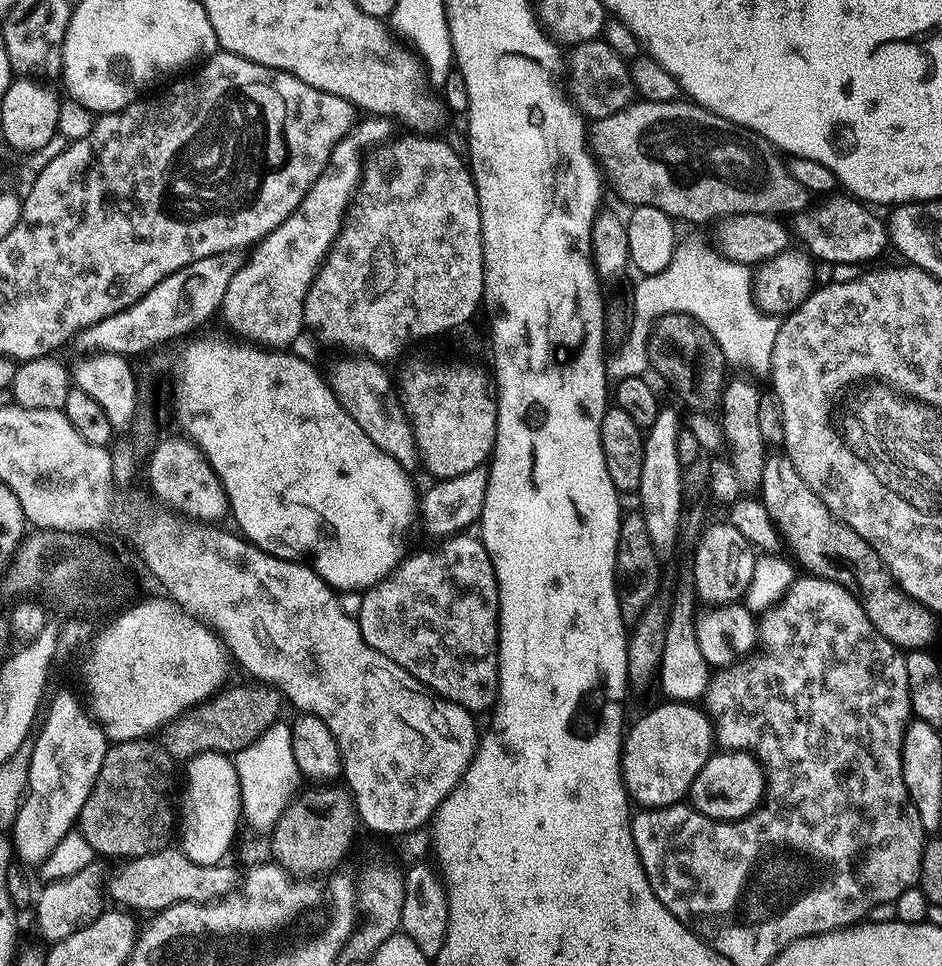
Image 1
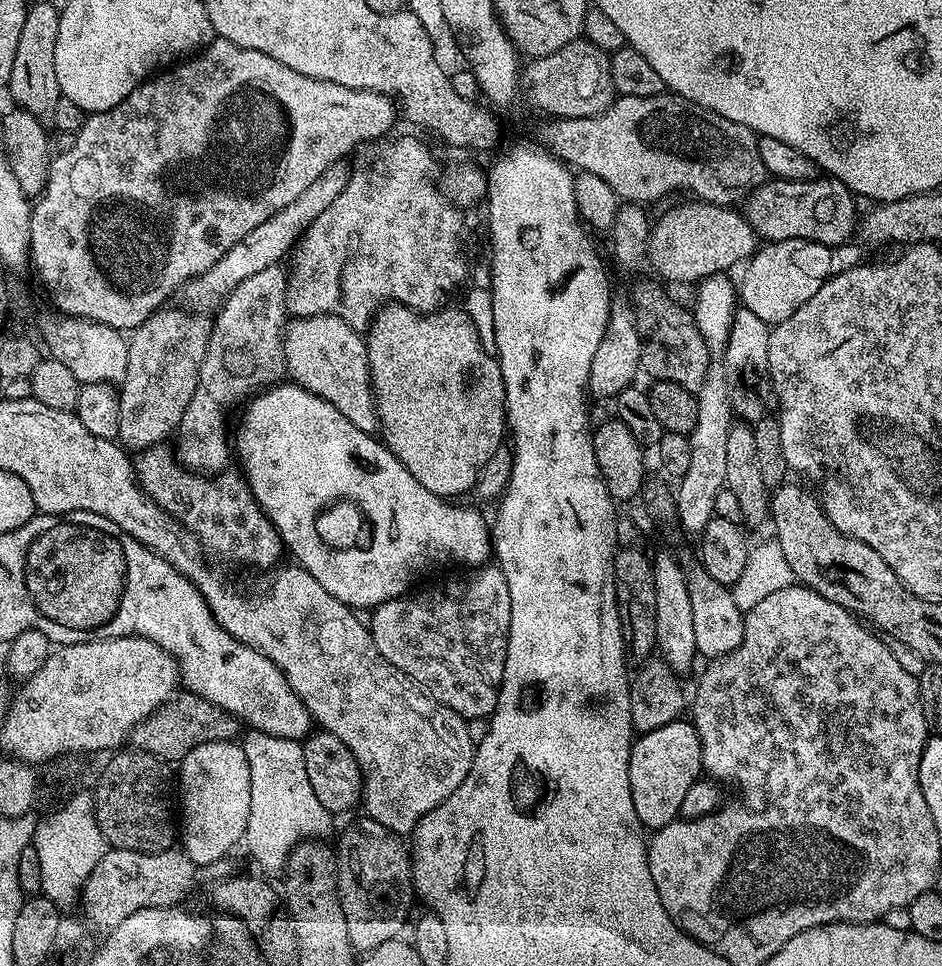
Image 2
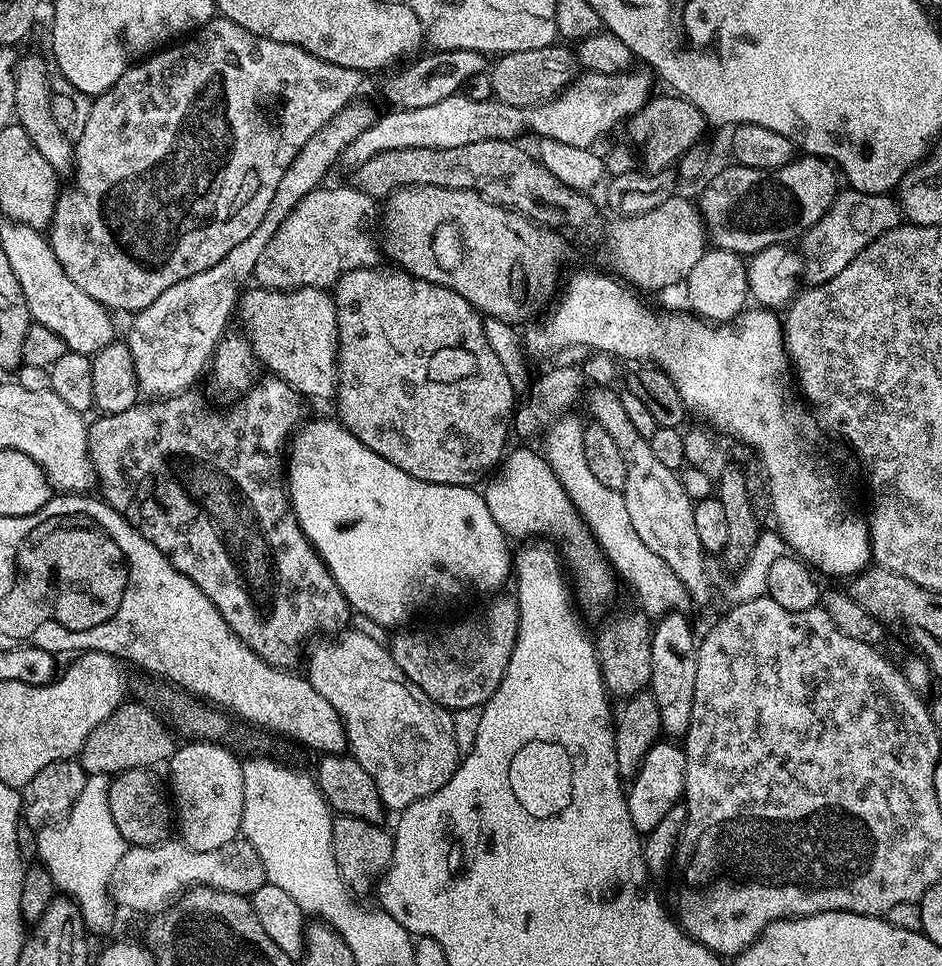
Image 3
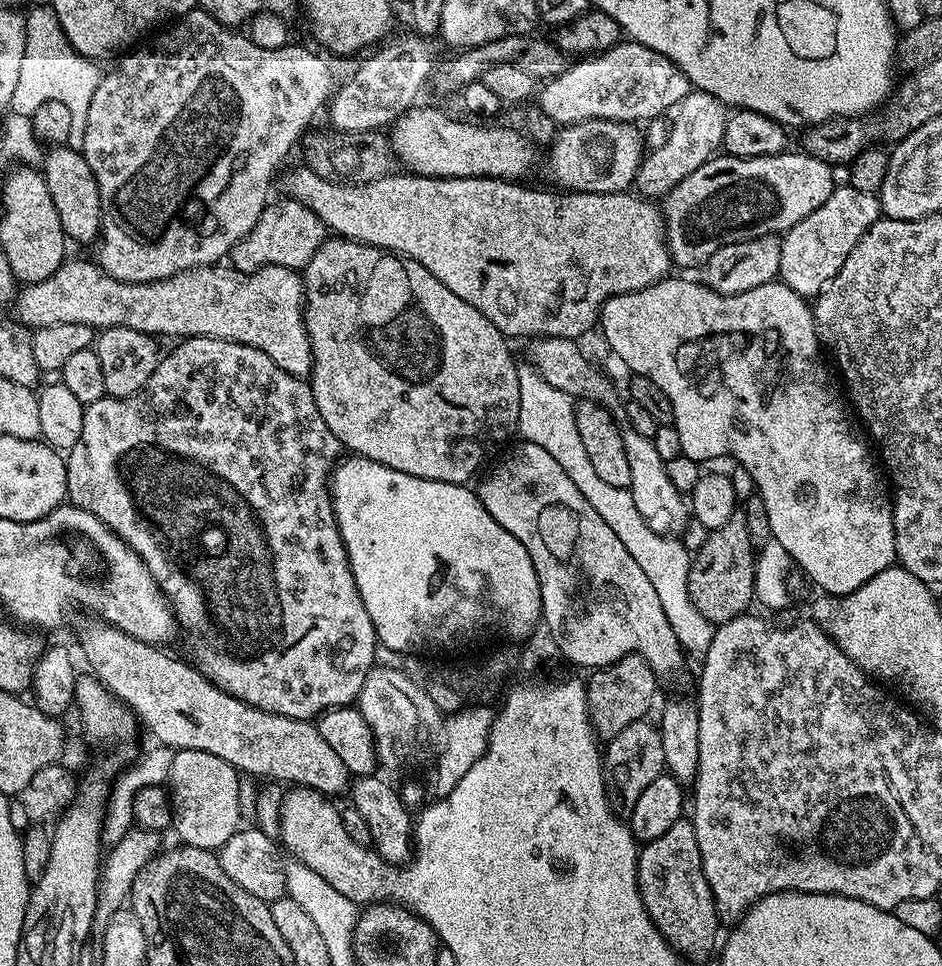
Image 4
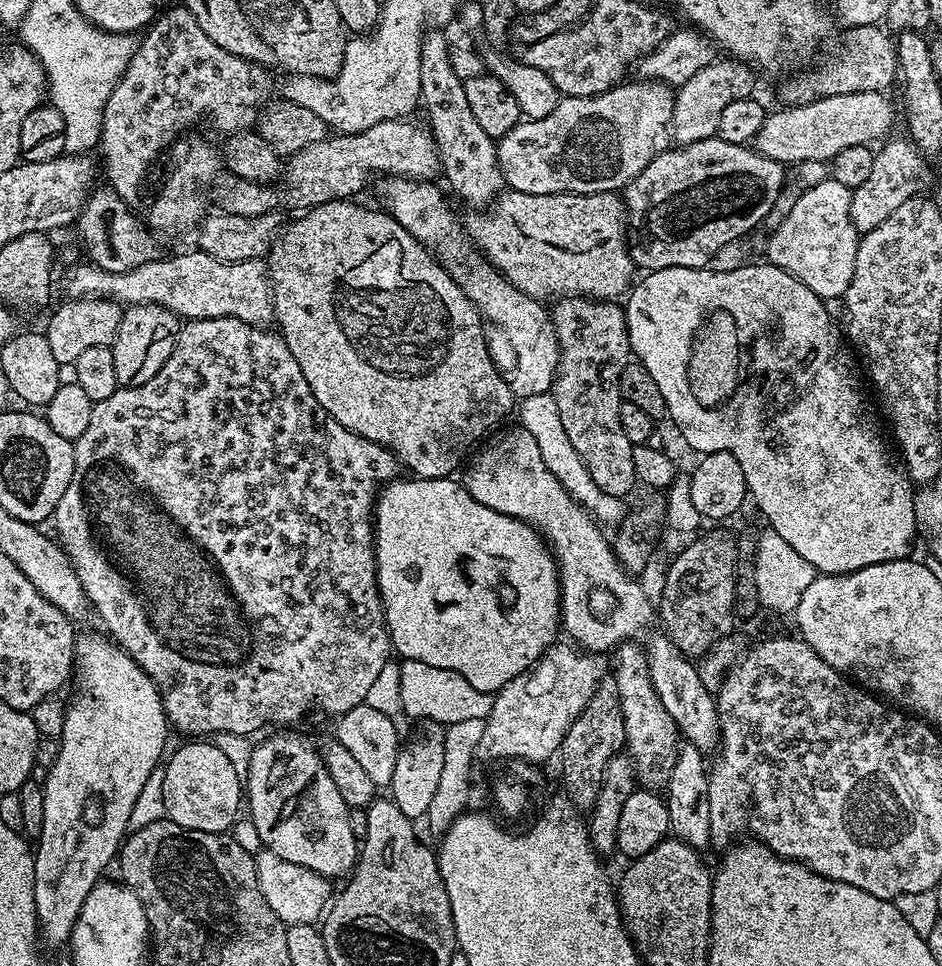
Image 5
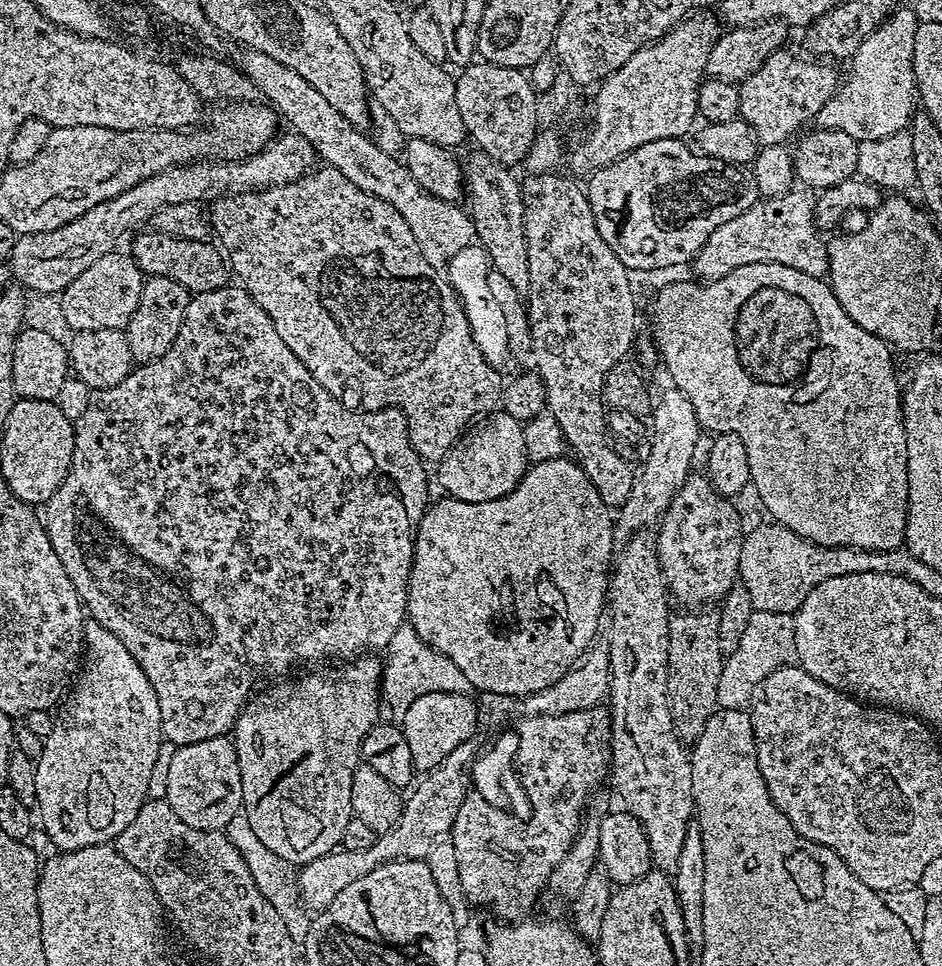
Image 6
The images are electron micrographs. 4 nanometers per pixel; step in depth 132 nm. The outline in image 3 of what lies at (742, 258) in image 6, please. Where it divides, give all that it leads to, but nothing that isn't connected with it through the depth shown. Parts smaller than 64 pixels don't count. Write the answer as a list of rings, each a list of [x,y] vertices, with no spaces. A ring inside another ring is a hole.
[[[855,190],[837,191],[834,202],[818,218],[818,222],[809,228],[802,237],[803,255],[806,257],[806,276],[812,284],[824,284],[830,278],[842,274],[850,262],[866,246],[870,246],[883,232],[899,228],[902,213],[897,197],[883,192],[857,192]]]

